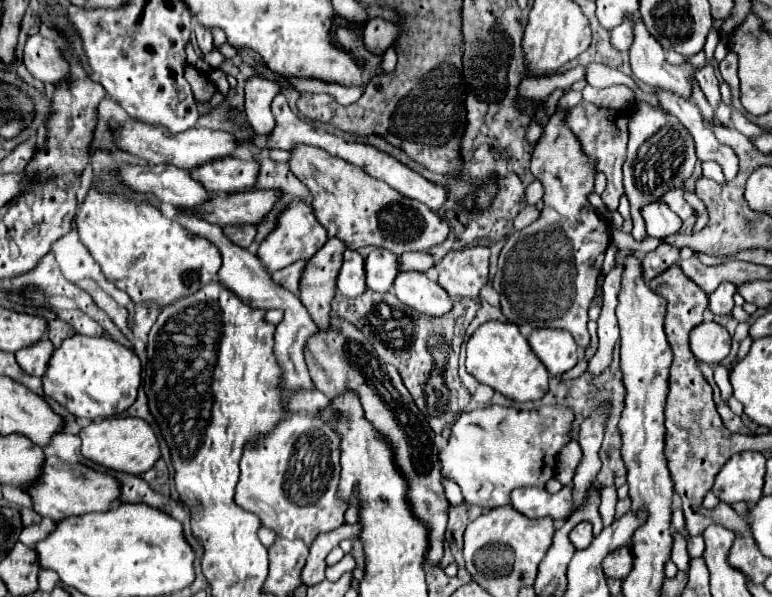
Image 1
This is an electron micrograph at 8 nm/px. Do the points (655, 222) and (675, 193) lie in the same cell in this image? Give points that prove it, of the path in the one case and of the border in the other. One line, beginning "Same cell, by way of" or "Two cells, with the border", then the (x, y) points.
Two cells, with the border (661, 200), (664, 201), (683, 221)

